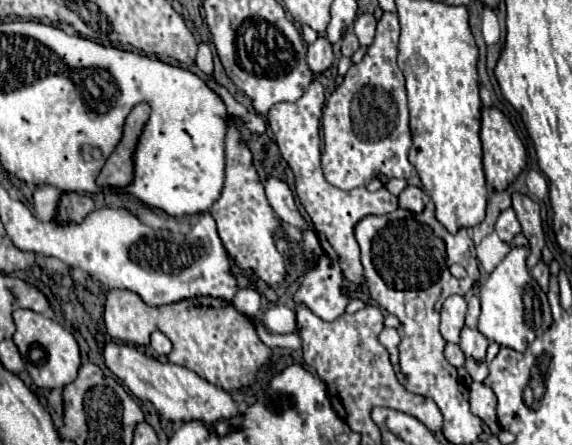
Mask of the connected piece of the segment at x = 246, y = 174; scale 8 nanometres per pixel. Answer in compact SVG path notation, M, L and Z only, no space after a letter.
M228 128L226 134L226 178L220 198L210 208L212 218L218 224L218 234L230 258L240 268L250 268L258 278L268 282L270 286L280 286L286 276L286 266L282 254L276 250L276 232L280 228L268 200L264 194L264 186L258 178L258 172L252 164L252 154L248 148L240 146L240 136L236 128Z

